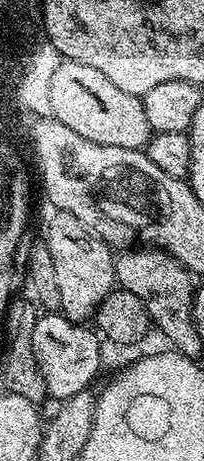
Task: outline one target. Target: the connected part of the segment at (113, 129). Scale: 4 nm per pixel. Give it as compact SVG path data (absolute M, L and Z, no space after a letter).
M61 59L50 82L50 103L53 117L62 122L62 126L70 126L74 134L82 134L82 138L90 142L98 142L102 146L143 149L152 137L143 99L126 94L119 86L114 86L114 82L110 82L106 74L94 70L94 66Z

